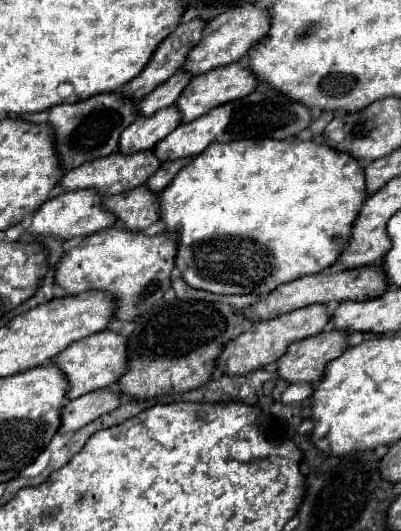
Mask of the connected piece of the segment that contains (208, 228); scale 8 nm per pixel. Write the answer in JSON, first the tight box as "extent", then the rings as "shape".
{"extent":[157,137,365,295],"shape":[[[271,137],[241,139],[241,141],[231,141],[231,143],[215,141],[203,153],[199,153],[195,159],[191,159],[191,163],[187,163],[187,167],[181,167],[181,171],[159,193],[159,199],[157,199],[159,217],[165,223],[165,231],[177,235],[177,259],[175,259],[177,269],[181,273],[189,271],[189,287],[219,293],[219,295],[251,295],[251,293],[265,295],[283,283],[295,281],[309,273],[319,273],[321,269],[333,265],[341,247],[343,247],[343,239],[349,239],[351,225],[353,225],[363,201],[365,201],[365,175],[357,163],[357,159],[353,159],[347,153],[333,151],[331,147],[327,147],[323,143],[299,141],[297,137],[289,137],[283,141],[271,139]]]}

